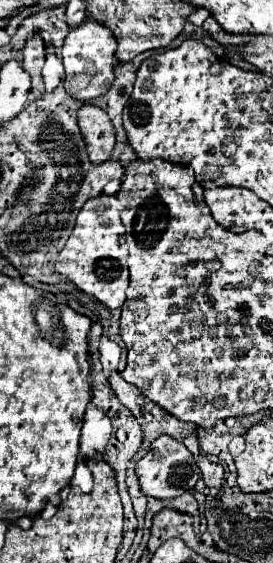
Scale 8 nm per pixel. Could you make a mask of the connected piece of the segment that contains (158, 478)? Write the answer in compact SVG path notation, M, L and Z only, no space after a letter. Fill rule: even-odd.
M162 434L152 442L152 448L148 450L148 454L142 460L138 460L136 476L138 476L140 488L146 496L152 496L158 500L168 500L168 498L182 496L188 490L194 490L194 486L200 478L200 470L196 466L194 456L188 452L188 448L182 442Z

